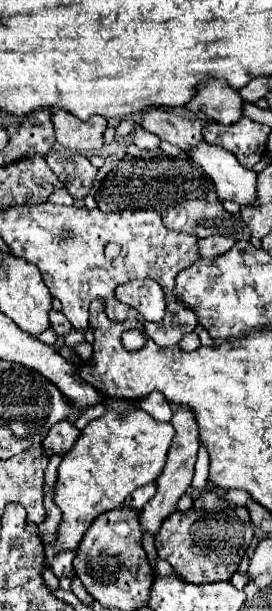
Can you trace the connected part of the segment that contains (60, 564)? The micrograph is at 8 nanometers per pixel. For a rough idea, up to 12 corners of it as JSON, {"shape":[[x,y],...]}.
{"shape":[[74,551],[58,553],[50,569],[62,579],[72,575]]}

